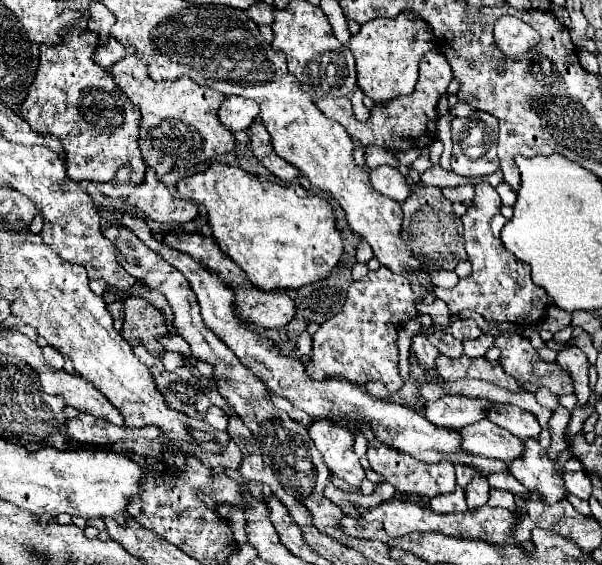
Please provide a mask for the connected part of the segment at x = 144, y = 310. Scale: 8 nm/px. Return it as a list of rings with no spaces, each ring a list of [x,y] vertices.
[[[127,299],[123,301],[123,305],[125,317],[121,330],[122,337],[130,345],[141,343],[151,355],[161,357],[165,349],[157,339],[169,333],[165,329],[163,315],[145,299]]]

